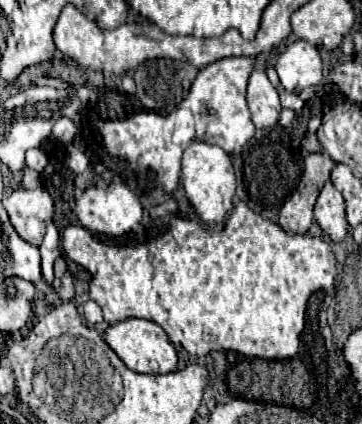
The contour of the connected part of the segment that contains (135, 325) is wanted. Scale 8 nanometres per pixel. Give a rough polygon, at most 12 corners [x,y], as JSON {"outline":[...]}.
{"outline":[[141,318],[107,328],[105,342],[135,372],[177,370],[165,330]]}

